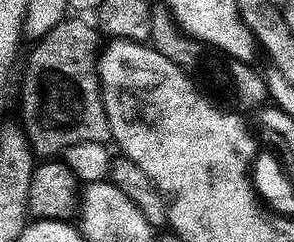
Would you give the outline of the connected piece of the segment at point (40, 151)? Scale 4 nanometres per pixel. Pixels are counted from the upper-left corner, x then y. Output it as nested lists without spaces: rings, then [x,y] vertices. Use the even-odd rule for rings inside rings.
[[[66,19],[53,31],[36,42],[25,65],[25,78],[21,81],[21,121],[25,138],[34,154],[41,159],[57,159],[65,150],[79,143],[99,143],[108,146],[113,141],[111,123],[105,114],[101,98],[101,81],[97,78],[97,58],[103,37],[85,19]]]

